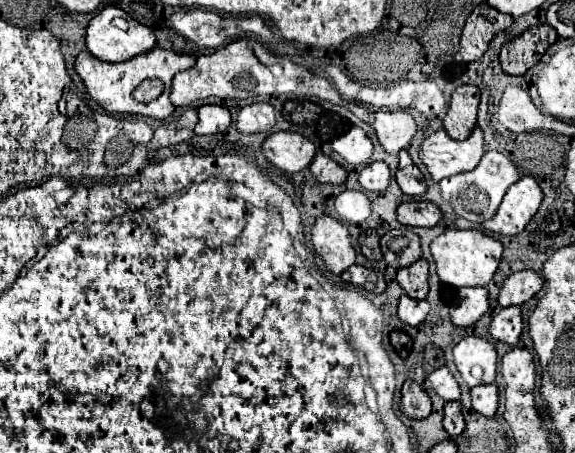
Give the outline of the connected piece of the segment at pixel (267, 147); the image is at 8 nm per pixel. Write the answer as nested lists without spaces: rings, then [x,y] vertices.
[[[279,131],[265,139],[263,153],[281,171],[297,173],[307,169],[309,163],[313,161],[315,145],[301,133]]]

